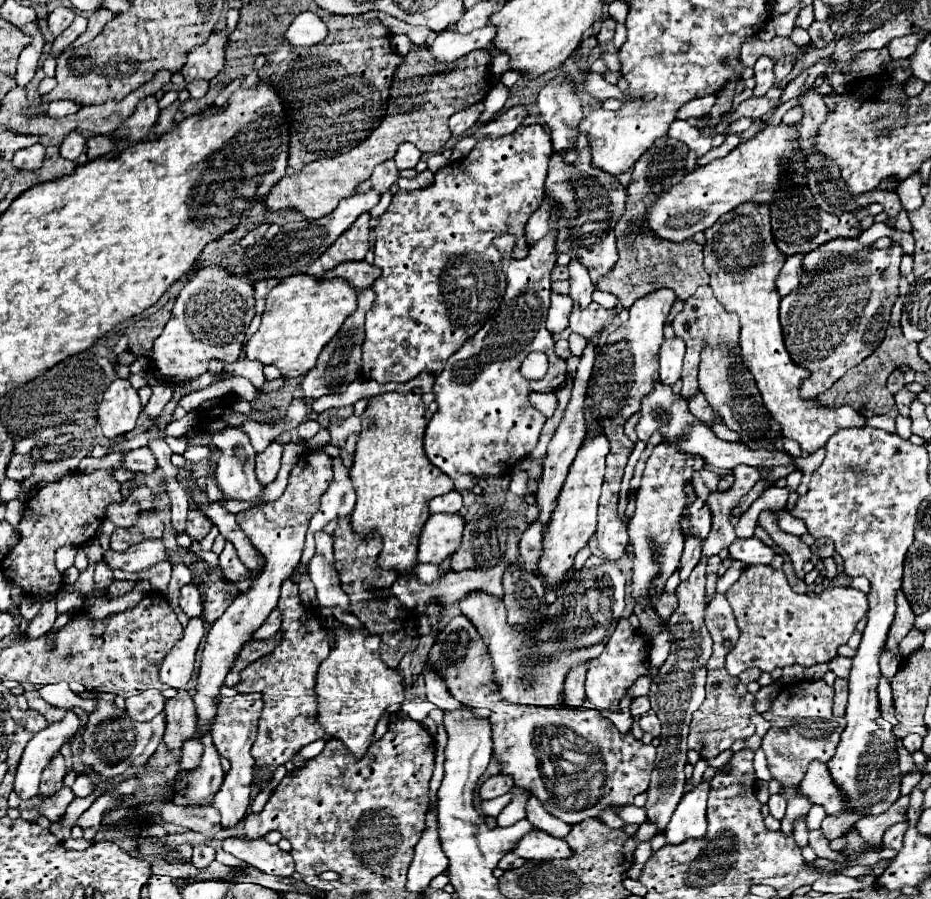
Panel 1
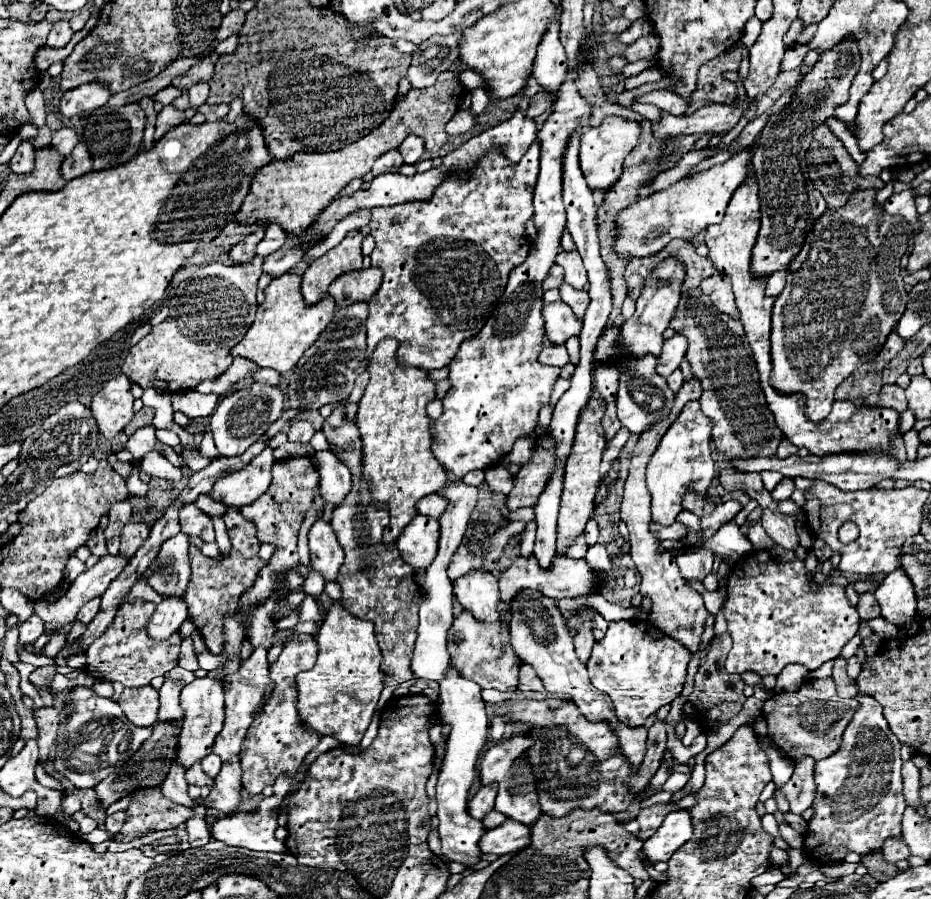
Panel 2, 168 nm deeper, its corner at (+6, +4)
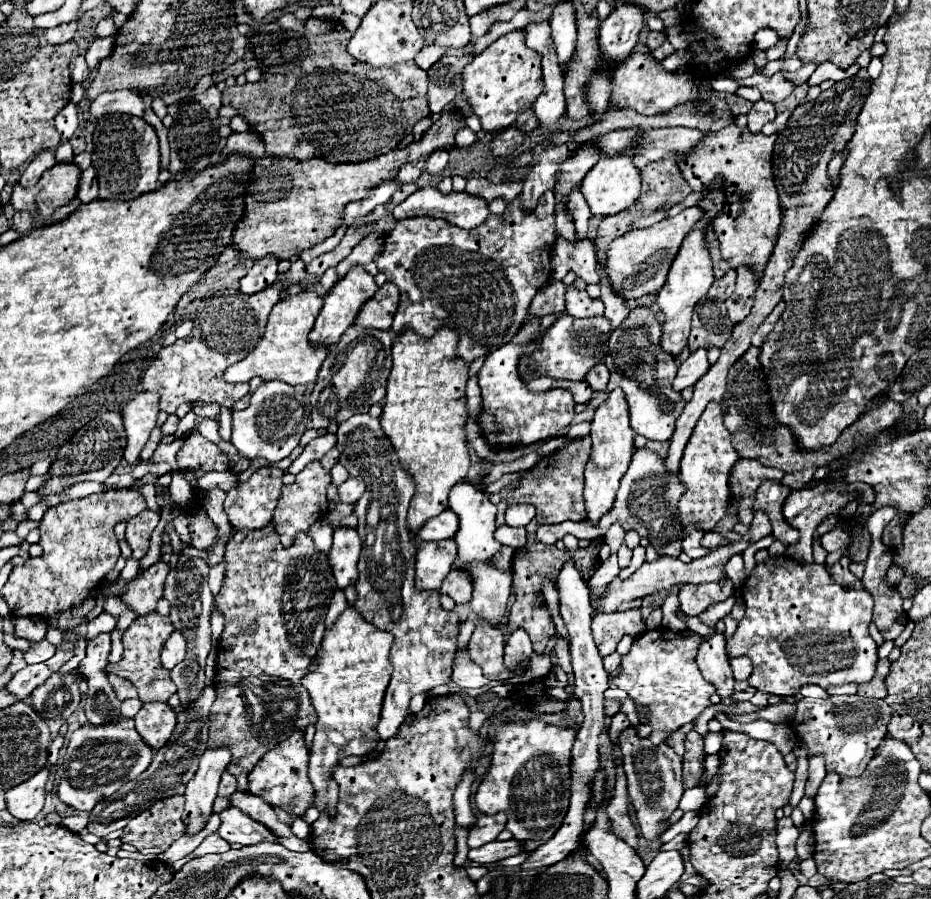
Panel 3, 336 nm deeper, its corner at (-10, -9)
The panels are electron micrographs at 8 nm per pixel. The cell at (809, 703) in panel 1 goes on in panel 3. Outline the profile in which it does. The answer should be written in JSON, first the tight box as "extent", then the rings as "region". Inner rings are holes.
{"extent":[792,696,892,776],"region":[[[828,696],[828,698],[802,698],[792,718],[796,736],[806,744],[810,754],[822,754],[826,758],[826,772],[840,776],[862,776],[868,762],[874,758],[876,748],[886,738],[892,708],[886,700],[852,696]]]}

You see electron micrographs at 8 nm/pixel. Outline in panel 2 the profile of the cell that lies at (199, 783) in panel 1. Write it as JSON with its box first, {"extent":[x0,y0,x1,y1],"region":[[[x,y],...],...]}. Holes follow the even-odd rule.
{"extent":[202,753,220,777],"region":[[[210,753],[208,757],[202,759],[202,769],[204,769],[204,773],[208,777],[216,777],[218,771],[220,771],[220,757],[214,755],[214,753]]]}

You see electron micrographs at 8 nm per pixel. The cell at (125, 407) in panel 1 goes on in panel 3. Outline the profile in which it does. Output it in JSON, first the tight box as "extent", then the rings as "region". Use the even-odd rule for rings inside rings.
{"extent":[122,392,160,464],"region":[[[140,392],[132,402],[126,404],[126,408],[122,412],[124,428],[126,428],[126,436],[128,436],[124,460],[128,464],[138,462],[138,456],[156,426],[158,412],[160,412],[158,402],[160,402],[160,394]]]}

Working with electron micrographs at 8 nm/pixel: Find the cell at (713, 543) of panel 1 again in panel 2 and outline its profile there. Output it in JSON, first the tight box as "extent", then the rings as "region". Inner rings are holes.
{"extent":[676,547,714,579],"region":[[[702,547],[700,551],[694,551],[694,553],[688,553],[688,551],[680,553],[676,559],[684,579],[702,579],[712,571],[714,551]]]}

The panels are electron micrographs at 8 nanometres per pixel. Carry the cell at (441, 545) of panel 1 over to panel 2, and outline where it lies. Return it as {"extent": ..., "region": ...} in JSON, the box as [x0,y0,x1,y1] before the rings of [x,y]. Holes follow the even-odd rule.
{"extent":[396,515,440,569],"region":[[[416,515],[396,541],[400,557],[414,569],[430,565],[438,551],[440,523],[428,515]]]}

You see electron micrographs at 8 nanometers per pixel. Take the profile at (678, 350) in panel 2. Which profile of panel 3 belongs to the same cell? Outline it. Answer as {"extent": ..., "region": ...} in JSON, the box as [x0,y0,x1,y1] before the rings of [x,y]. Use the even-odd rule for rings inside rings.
{"extent":[672,348,710,392],"region":[[[700,348],[678,366],[678,374],[676,374],[674,384],[672,384],[674,390],[680,392],[688,386],[694,386],[698,382],[698,378],[704,376],[708,370],[710,370],[710,362],[706,358],[706,348]]]}

